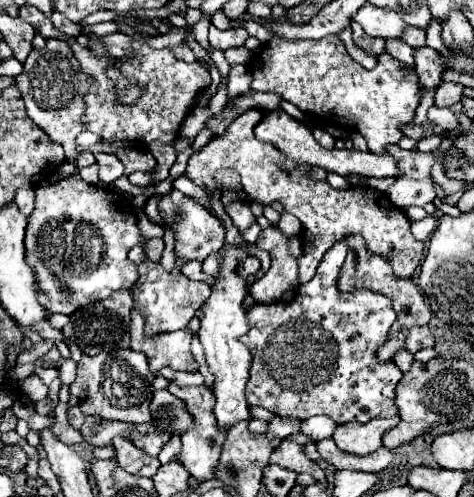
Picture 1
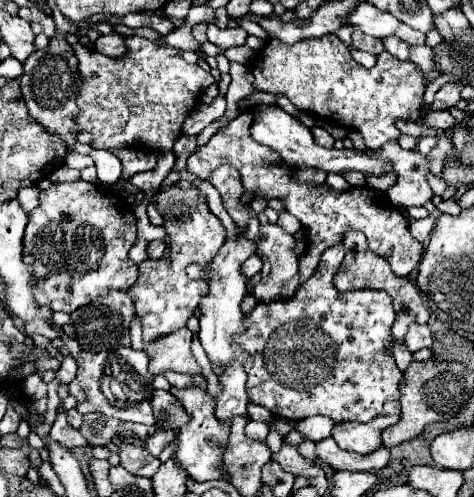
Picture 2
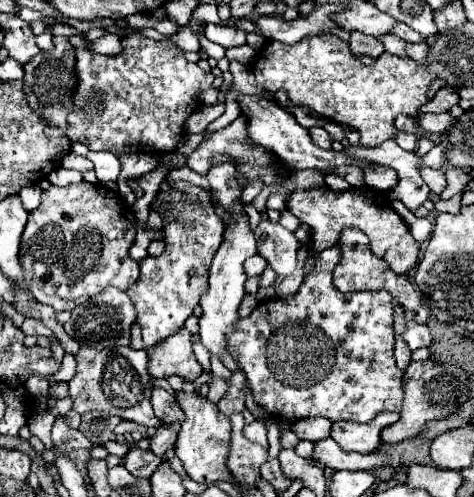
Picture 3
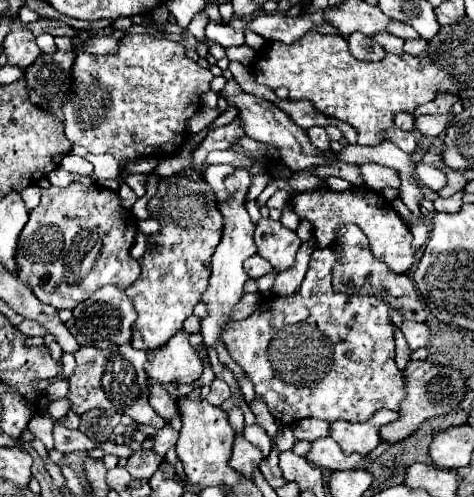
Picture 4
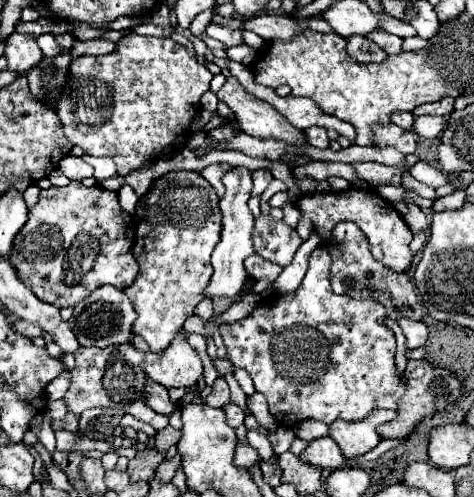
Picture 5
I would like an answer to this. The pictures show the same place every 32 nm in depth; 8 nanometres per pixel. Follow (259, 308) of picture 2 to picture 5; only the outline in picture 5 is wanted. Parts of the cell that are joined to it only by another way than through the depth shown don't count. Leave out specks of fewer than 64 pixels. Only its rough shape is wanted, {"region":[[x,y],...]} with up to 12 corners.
{"region":[[296,292],[222,324],[284,428],[398,410],[386,308]]}

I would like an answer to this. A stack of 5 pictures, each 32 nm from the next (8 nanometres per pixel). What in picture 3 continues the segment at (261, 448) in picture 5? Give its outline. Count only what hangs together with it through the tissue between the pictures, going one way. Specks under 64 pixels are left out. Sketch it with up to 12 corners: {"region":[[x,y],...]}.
{"region":[[260,420],[246,424],[244,434],[248,440],[256,444],[266,442],[266,424]]}

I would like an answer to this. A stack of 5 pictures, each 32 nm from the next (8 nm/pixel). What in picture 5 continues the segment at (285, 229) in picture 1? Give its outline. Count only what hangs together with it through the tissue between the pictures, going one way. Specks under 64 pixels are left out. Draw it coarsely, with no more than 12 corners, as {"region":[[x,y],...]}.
{"region":[[291,202],[283,207],[284,222],[293,229],[301,214]]}

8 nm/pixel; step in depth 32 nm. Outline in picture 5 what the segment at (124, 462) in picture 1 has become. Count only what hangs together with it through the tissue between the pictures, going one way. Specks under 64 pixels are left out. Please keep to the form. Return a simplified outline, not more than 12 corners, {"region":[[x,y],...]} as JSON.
{"region":[[154,448],[128,462],[132,480],[150,480],[164,454]]}

